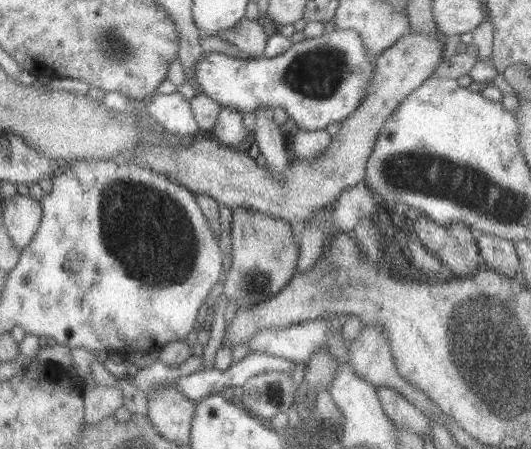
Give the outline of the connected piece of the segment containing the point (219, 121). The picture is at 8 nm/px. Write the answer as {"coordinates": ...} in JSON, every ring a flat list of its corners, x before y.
{"coordinates":[[220,106,211,133,219,144,237,150,247,144,250,135,241,124,241,112,225,106]]}

